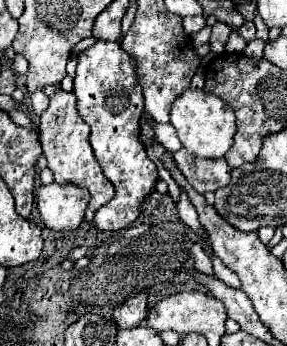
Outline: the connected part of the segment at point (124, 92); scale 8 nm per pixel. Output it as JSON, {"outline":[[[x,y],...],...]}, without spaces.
{"outline":[[[96,41],[90,49],[78,55],[74,95],[80,117],[92,129],[90,143],[96,161],[116,189],[114,199],[96,211],[94,227],[100,231],[124,229],[138,219],[144,199],[152,193],[158,181],[158,169],[148,159],[146,149],[142,149],[142,143],[138,141],[138,121],[144,113],[144,97],[142,87],[136,81],[130,55],[126,55],[118,43]]]}

